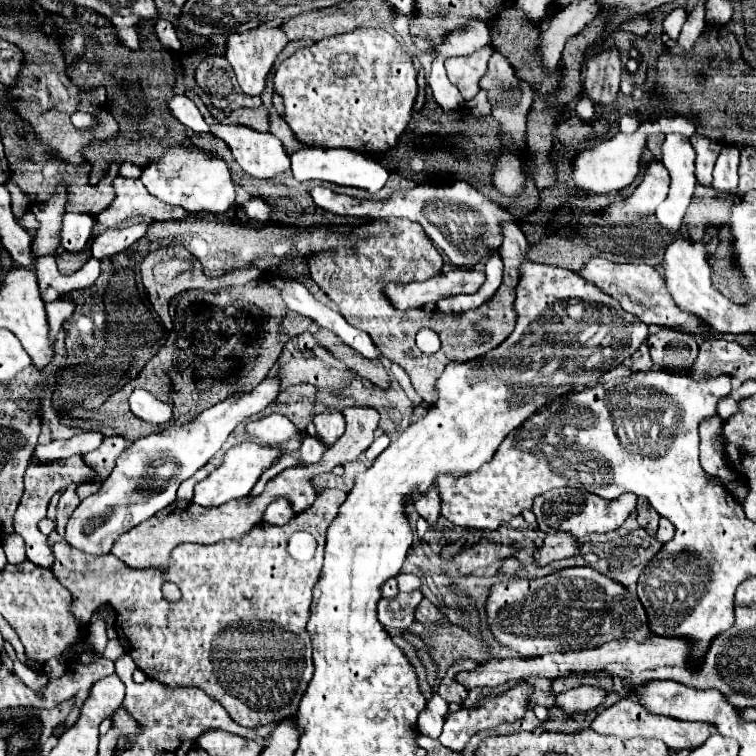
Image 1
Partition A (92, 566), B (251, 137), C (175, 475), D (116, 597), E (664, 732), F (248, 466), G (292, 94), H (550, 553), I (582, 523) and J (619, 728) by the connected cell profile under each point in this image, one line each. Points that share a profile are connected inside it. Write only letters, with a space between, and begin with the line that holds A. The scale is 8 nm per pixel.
A D
B
C
E J
F
G
H
I

